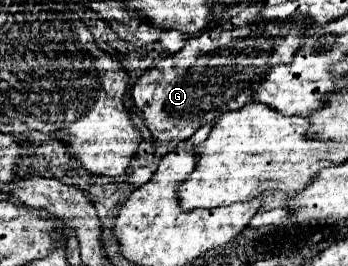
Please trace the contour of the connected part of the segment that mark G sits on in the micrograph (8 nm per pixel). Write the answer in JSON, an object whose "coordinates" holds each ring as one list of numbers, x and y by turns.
{"coordinates":[[253,16,245,18,243,26,217,26,213,30,205,30,203,34,191,36,179,52,161,58,155,68,145,70,143,76,135,82,135,86,131,88,133,102,143,112,145,126,151,130,157,146,175,146,183,138,189,138,197,130,197,124,211,122,225,112,243,108,251,102,251,90,259,86,259,78,263,78,267,70,279,66,279,62,291,62,291,58,295,58,295,50,299,50,301,42,305,40,299,26,291,26,291,22,289,26,279,26,279,22,253,24,251,18]]}

